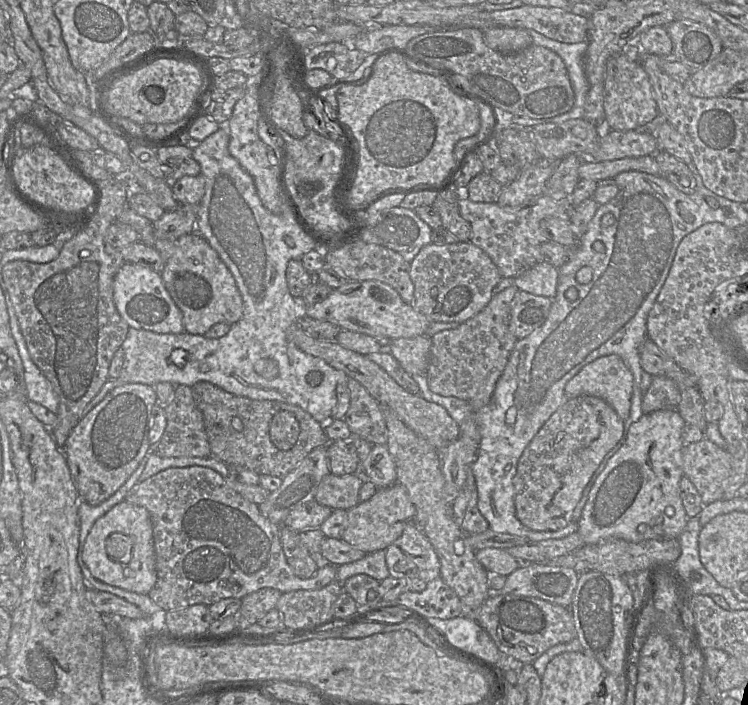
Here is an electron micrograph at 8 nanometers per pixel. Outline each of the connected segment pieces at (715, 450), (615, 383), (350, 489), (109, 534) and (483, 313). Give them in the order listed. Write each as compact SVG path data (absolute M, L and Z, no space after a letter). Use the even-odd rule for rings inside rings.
M707 438L685 444L682 469L697 488L704 506L724 500L731 474L731 456Z
M602 356L585 365L565 386L568 398L580 395L600 397L624 422L630 416L633 375L621 357Z
M329 473L321 481L314 499L333 510L348 511L360 502L359 491L363 481L364 478L359 473L343 476Z
M123 500L98 518L87 535L82 551L82 559L91 574L98 580L127 591L148 595L157 580L156 553L153 538L153 524L147 509ZM128 550L131 552L129 563L120 562Z
M512 285L493 295L478 314L456 328L442 330L431 337L425 376L432 392L465 400L475 412L490 402L496 383L518 341L510 330L511 303L517 291L519 289Z

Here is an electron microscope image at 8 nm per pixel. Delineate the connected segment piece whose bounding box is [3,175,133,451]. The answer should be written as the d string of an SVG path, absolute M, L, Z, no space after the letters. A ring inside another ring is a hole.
M128 175L113 177L100 184L101 199L97 211L84 229L70 234L55 260L45 264L16 260L7 263L3 268L3 279L31 359L51 383L59 399L57 420L50 427L50 432L62 451L71 431L83 418L83 409L109 379L108 371L112 358L122 346L129 330L129 325L117 311L113 299L114 278L125 260L120 249L105 242L105 235L110 225L117 222L119 215L126 208L133 192L132 178Z

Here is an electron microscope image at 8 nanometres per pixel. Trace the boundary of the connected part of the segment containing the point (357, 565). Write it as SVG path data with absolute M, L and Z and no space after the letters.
M385 550L368 553L358 561L338 566L336 581L341 585L342 591L344 582L357 574L368 575L379 582L389 577Z

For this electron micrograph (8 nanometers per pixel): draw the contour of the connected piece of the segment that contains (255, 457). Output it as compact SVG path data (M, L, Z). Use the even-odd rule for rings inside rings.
M207 381L198 382L191 388L204 418L211 455L226 465L242 466L258 475L283 478L312 450L331 442L324 424L299 406L237 396Z

